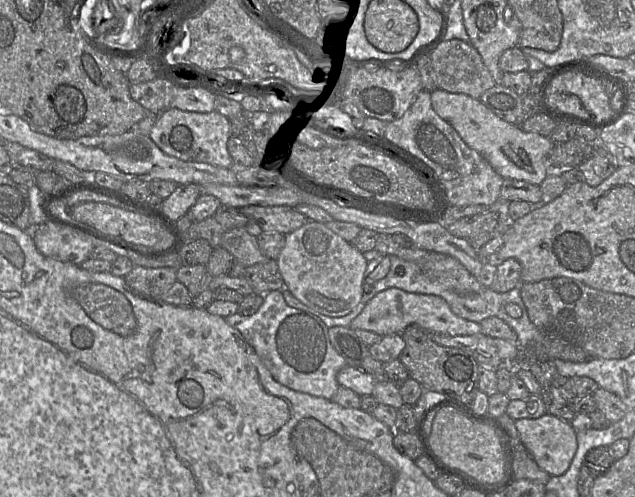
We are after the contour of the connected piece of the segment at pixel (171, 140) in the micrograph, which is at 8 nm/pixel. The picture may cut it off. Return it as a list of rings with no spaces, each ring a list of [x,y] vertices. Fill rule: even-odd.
[[[175,107],[162,112],[149,133],[151,140],[167,155],[183,161],[202,162],[222,168],[230,168],[234,163],[227,149],[230,136],[230,120],[217,110],[197,113]]]

